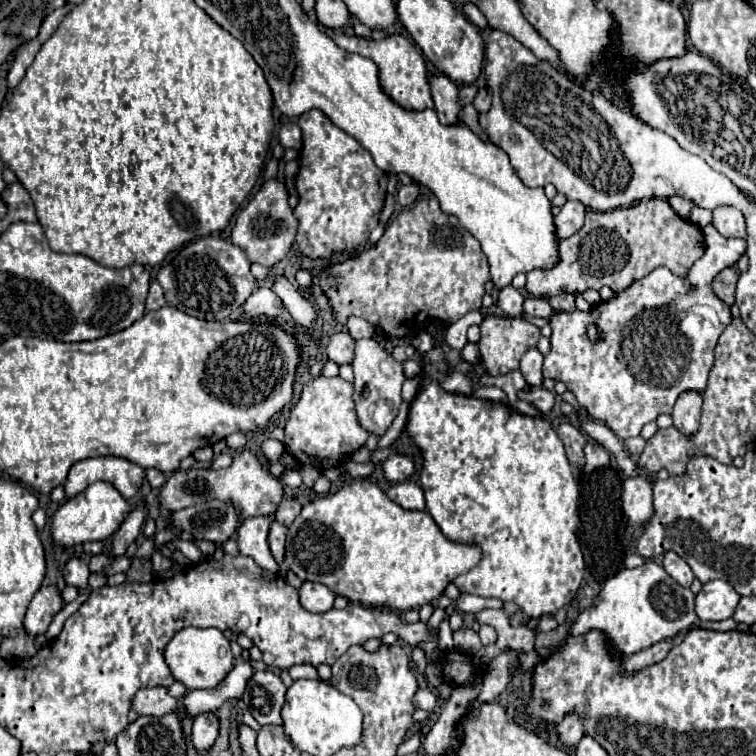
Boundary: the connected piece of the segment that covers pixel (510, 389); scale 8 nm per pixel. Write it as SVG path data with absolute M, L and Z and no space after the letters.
M511 370L511 372L501 374L501 376L483 376L479 384L483 384L483 386L497 386L497 388L505 390L509 398L513 398L519 390L529 388L529 384L525 382L525 378L521 376L519 370Z

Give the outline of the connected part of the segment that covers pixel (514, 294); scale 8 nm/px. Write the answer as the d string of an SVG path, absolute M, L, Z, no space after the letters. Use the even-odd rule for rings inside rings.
M507 286L499 292L499 308L509 318L523 318L523 314L525 314L523 300L525 300L523 294L519 290L515 290L513 286Z

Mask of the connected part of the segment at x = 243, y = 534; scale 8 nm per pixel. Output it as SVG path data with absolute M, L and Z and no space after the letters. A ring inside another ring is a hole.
M269 516L245 518L237 530L237 544L239 544L239 552L243 556L253 558L263 570L277 574L277 572L281 572L281 566L273 558L269 544L267 544L269 524L271 524Z

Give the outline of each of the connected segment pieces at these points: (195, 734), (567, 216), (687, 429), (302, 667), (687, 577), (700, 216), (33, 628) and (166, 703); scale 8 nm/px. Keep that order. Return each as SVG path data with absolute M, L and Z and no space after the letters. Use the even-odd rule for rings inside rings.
M215 712L197 714L197 718L193 720L193 732L191 732L193 746L203 754L213 746L217 736L219 736L219 718L217 718L217 714Z
M567 202L559 216L555 216L555 238L561 242L569 236L573 236L581 226L585 218L585 206L577 202Z
M685 392L677 398L677 404L673 408L673 426L683 436L693 436L699 430L699 414L701 414L701 396L693 396L693 392Z
M303 662L303 664L295 664L293 668L289 668L289 674L293 680L299 680L299 678L319 678L317 674L317 668L309 662Z
M667 552L665 556L663 556L663 568L665 568L665 572L675 580L675 582L679 582L683 588L689 588L691 586L691 582L693 582L693 572L691 572L691 568L687 566L687 562L681 558L681 556L677 556L675 552Z
M695 206L693 208L693 214L691 214L691 222L697 224L697 226L701 226L701 228L705 228L707 224L711 224L711 212L705 210L705 208Z
M51 584L51 586L41 586L37 590L37 594L33 596L29 608L27 608L27 614L25 614L25 632L31 634L31 636L37 636L37 634L43 634L53 616L63 608L63 598L61 598L61 590Z
M157 686L157 688L143 688L137 692L133 700L133 710L137 714L147 714L147 716L163 716L169 712L177 712L179 702L169 694L167 688Z

